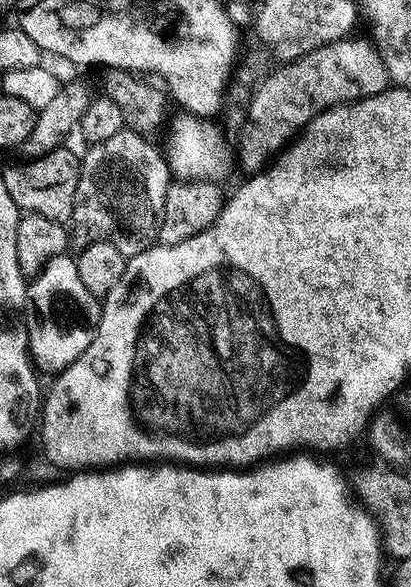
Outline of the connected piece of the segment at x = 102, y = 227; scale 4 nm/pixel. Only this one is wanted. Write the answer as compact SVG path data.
M122 128L106 143L91 146L80 162L78 191L74 191L74 211L70 222L70 245L79 251L94 243L114 243L126 258L157 244L166 207L170 172L165 154L148 142L149 138L130 128Z

